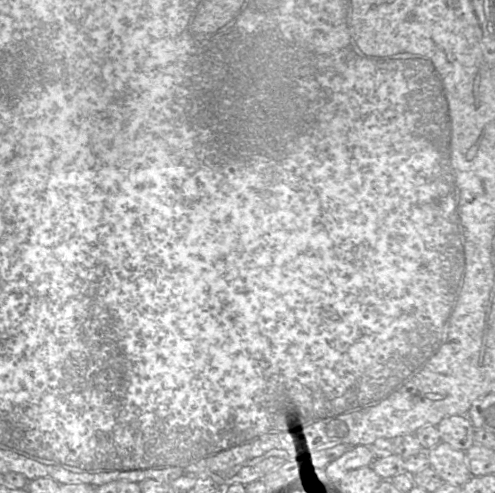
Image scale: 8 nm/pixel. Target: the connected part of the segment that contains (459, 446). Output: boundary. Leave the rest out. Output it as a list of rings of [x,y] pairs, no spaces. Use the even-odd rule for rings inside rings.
[[[467,415],[445,417],[436,427],[439,431],[441,441],[448,443],[457,450],[467,451],[475,444],[475,427]]]

